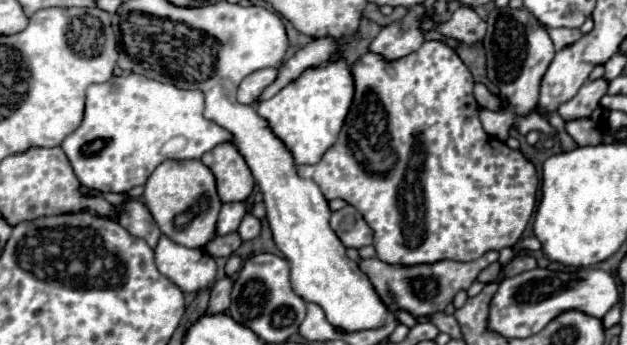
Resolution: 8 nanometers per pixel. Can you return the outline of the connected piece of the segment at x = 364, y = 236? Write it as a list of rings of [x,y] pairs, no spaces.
[[[345,206],[333,212],[331,220],[335,234],[347,248],[361,248],[373,244],[373,230],[369,230],[369,224],[361,218],[357,208]]]

